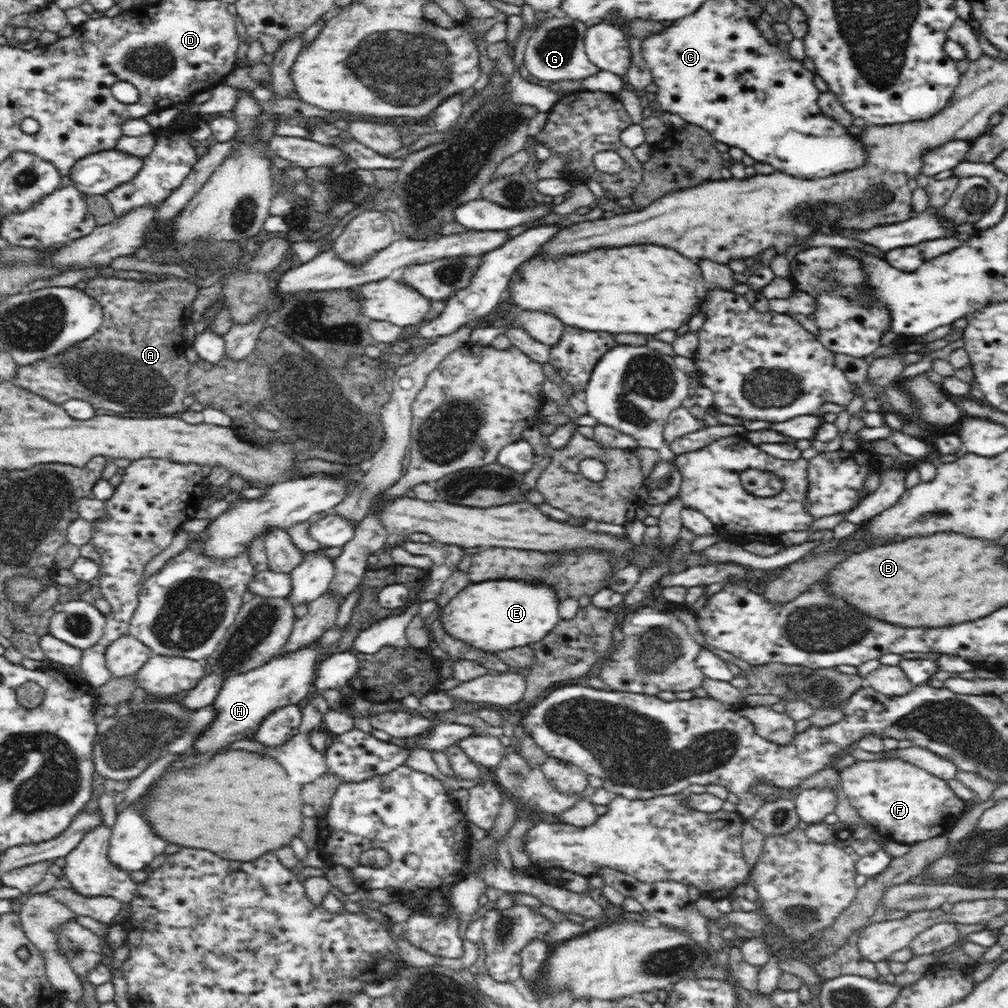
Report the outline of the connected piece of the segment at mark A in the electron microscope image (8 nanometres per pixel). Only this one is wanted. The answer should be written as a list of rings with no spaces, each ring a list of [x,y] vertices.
[[[170,276],[164,279],[164,282],[158,283],[140,283],[136,280],[122,280],[122,278],[94,278],[94,280],[87,281],[86,289],[83,292],[98,302],[104,314],[103,323],[100,325],[98,332],[89,339],[75,344],[66,352],[56,357],[48,357],[44,362],[38,362],[36,366],[18,367],[18,378],[16,378],[15,385],[59,405],[63,405],[70,399],[85,400],[100,413],[110,410],[110,412],[118,412],[121,416],[147,416],[150,418],[154,416],[177,416],[184,410],[188,411],[188,407],[184,405],[184,398],[188,398],[189,395],[188,374],[190,365],[188,363],[188,348],[193,346],[192,334],[188,334],[188,318],[192,314],[193,303],[198,297],[199,289],[199,286],[194,282]]]

